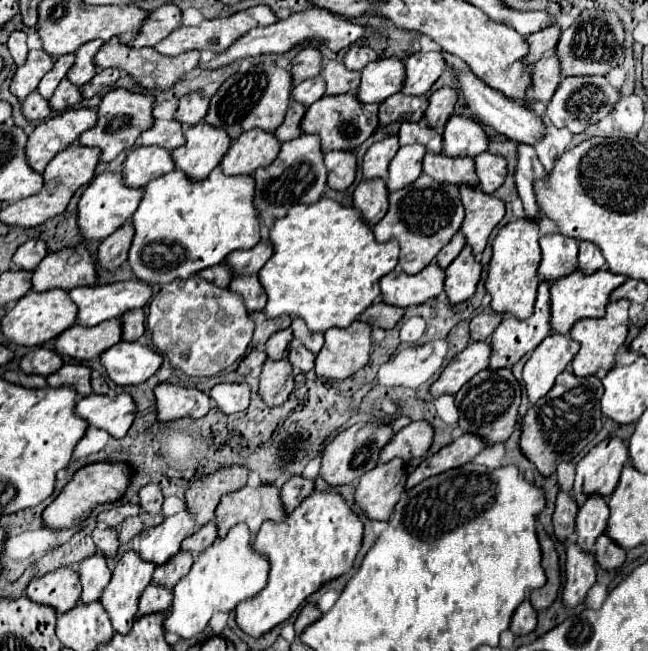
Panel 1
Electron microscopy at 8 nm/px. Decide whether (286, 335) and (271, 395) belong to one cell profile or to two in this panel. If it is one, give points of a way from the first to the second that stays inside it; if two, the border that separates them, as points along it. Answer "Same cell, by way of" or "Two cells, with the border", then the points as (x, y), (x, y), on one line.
Two cells, with the border (267, 358), (270, 358), (272, 361), (281, 361), (282, 359), (287, 358)

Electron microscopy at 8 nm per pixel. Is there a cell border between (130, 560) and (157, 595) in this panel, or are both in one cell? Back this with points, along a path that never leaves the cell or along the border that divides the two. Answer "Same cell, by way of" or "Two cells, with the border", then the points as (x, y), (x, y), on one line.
Two cells, with the border (135, 618), (135, 614), (138, 613), (139, 609), (140, 595), (142, 595), (142, 591), (145, 591), (151, 585), (152, 582)

